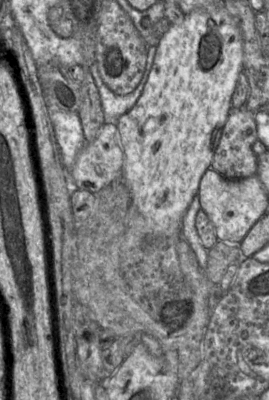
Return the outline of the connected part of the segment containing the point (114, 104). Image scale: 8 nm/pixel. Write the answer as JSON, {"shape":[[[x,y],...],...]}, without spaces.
{"shape":[[[155,46],[147,47],[146,67],[141,81],[134,91],[124,96],[116,95],[107,88],[100,77],[96,62],[89,65],[89,72],[93,77],[100,97],[105,123],[116,123],[120,116],[128,112],[135,105],[143,91],[150,70],[153,66],[155,52]]]}

